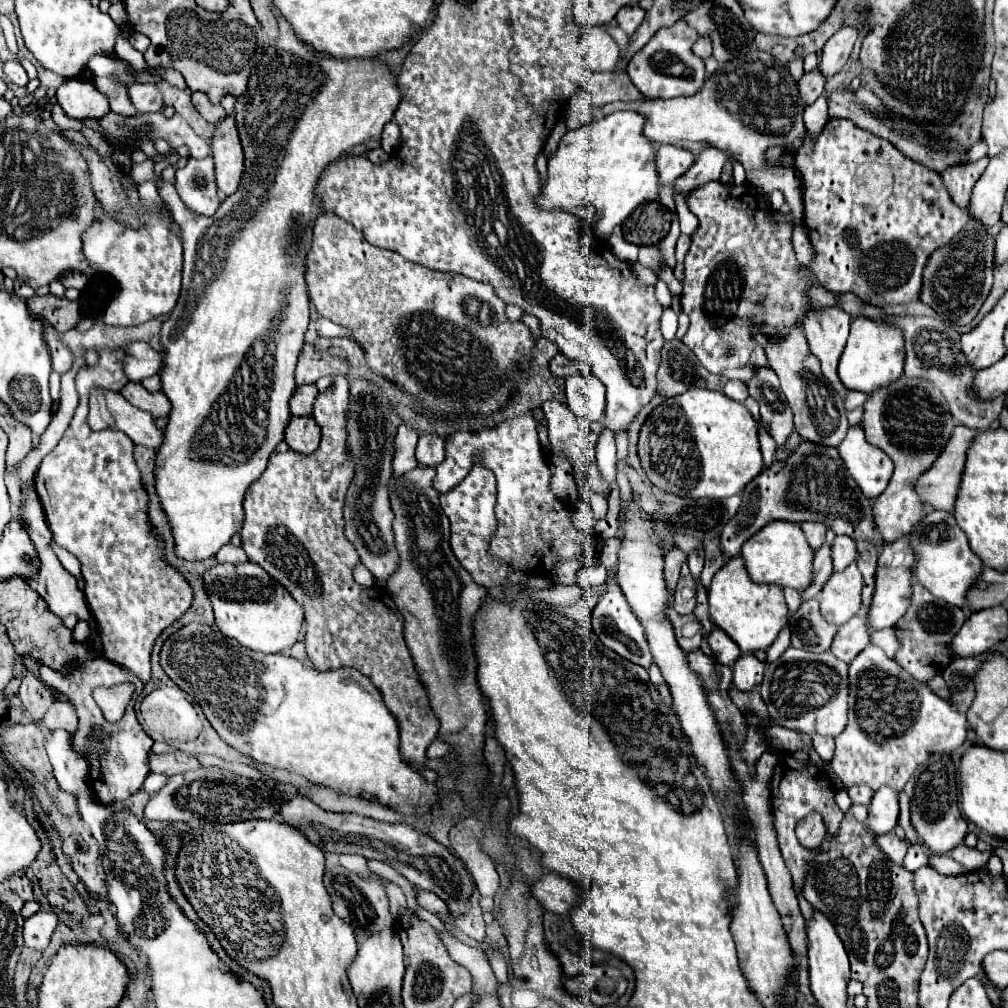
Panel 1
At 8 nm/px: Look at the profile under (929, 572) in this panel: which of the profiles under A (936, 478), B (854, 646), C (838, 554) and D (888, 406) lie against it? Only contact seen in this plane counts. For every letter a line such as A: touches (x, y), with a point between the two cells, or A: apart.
A: touches (941, 510)
B: apart
C: apart
D: touches (916, 522)

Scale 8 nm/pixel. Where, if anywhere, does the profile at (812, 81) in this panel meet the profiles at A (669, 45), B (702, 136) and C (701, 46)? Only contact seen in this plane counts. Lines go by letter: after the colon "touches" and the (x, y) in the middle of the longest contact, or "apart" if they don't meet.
A: apart
B: touches (800, 96)
C: apart

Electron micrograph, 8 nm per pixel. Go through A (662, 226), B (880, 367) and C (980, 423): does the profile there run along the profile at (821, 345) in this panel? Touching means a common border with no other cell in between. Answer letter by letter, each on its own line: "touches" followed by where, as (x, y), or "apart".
A: apart
B: touches (840, 358)
C: touches (845, 311)

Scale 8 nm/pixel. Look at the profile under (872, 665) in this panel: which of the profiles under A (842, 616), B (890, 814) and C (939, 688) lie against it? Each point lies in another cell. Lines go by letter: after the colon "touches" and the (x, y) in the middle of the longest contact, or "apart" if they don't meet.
A: apart
B: touches (887, 786)
C: touches (934, 692)

